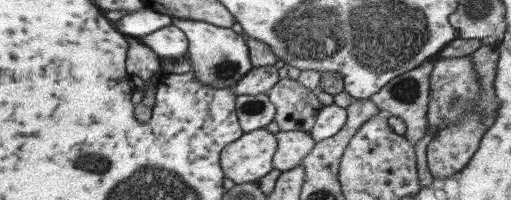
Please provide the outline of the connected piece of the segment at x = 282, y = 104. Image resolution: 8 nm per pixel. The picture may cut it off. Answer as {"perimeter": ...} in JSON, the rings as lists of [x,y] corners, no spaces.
{"perimeter":[[[285,77],[272,88],[269,97],[277,109],[275,129],[306,133],[313,131],[323,110],[316,91],[309,90],[299,80]]]}

